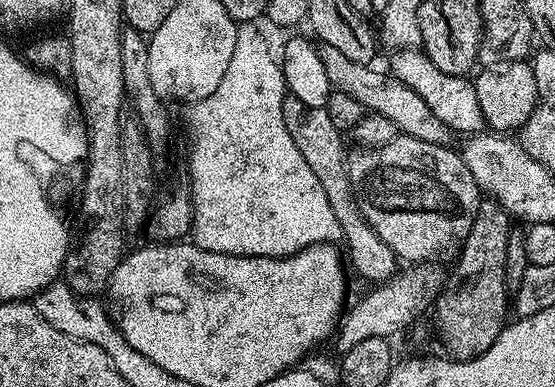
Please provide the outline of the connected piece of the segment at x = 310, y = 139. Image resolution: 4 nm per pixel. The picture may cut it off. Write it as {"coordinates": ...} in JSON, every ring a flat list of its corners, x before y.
{"coordinates":[[292,94,286,95,283,102,283,122,287,122,287,130,290,131,295,146,299,146,299,154,303,154,307,166,311,166,315,173,315,178,319,178,319,186,323,186,327,202,331,202,331,210,335,210,341,240,349,247,347,260,351,268,353,263,354,270,365,280,384,282,393,279,399,271,399,258,391,250,391,246,387,246,387,242,383,242,383,238,375,234,375,230,359,210,355,186,349,181,347,147,341,141,344,140,343,134,335,130,335,126,331,126,331,118,325,107,306,108,303,102,299,102,299,98]]}

